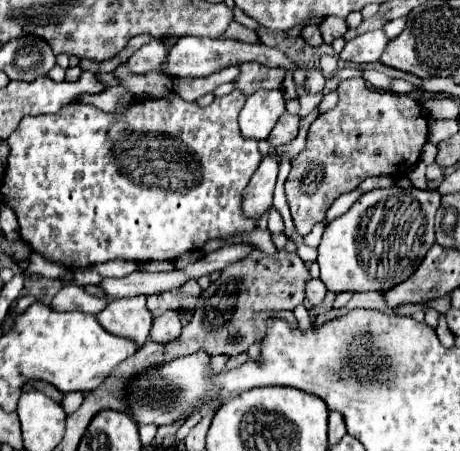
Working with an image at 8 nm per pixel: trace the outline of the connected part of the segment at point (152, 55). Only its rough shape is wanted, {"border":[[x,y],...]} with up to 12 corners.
{"border":[[162,41],[142,45],[128,59],[132,73],[164,73]]}

